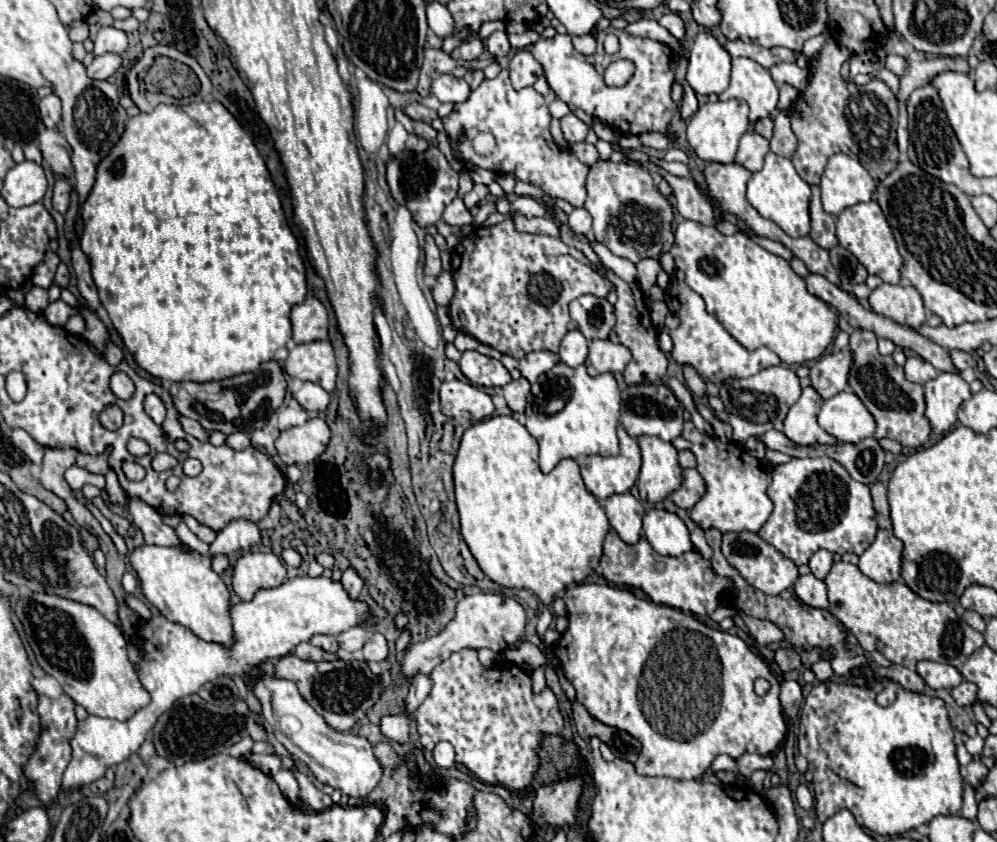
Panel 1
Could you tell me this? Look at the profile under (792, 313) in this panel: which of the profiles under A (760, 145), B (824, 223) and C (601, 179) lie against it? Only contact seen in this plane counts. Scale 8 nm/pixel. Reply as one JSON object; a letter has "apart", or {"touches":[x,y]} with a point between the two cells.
{"A":"apart","B":"apart","C":{"touches":[673,240]}}

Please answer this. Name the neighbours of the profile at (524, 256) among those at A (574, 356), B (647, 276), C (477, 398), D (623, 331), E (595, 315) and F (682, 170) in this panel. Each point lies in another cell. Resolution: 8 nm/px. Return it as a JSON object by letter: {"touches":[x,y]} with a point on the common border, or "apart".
{"A":{"touches":[563,337]},"B":"apart","C":"apart","D":{"touches":[608,280]},"E":{"touches":[577,298]},"F":"apart"}

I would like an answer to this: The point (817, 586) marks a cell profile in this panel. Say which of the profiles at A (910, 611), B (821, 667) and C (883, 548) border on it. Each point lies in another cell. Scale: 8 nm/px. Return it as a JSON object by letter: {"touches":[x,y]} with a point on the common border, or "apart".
{"A":{"touches":[826,594]},"B":"apart","C":"apart"}

